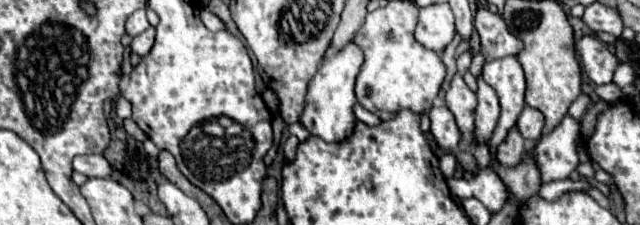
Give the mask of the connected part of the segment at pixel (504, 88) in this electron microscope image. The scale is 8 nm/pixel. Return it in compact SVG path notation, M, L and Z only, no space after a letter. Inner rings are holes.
M504 57L488 61L482 69L482 79L496 91L500 99L500 121L494 129L494 135L488 143L490 159L494 161L496 147L504 141L508 131L514 127L520 111L524 109L524 71L520 69L520 63L516 57Z

